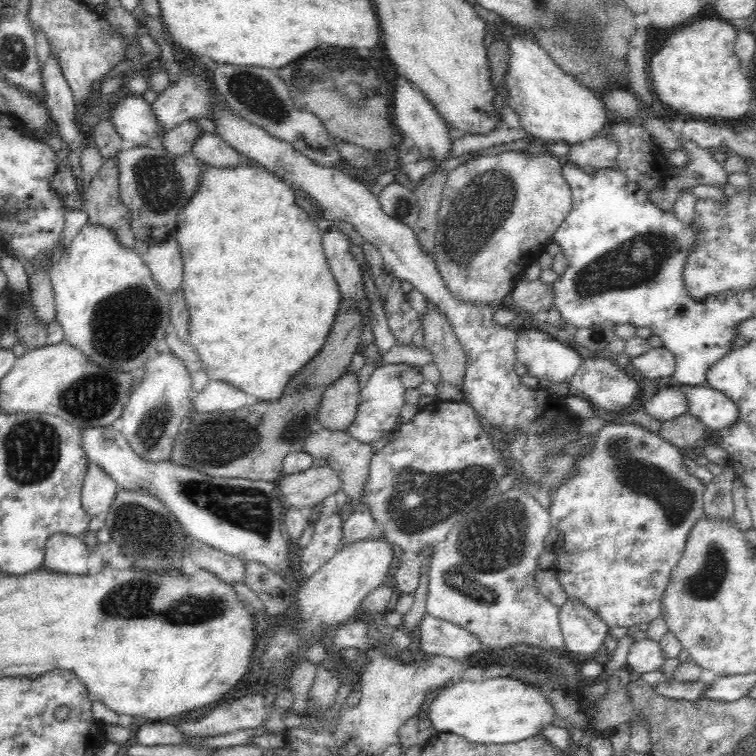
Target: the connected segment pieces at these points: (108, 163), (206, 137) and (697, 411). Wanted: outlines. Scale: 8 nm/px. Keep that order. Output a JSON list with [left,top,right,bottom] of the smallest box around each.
[[82,158,135,248],[190,131,243,166],[678,385,736,430]]

